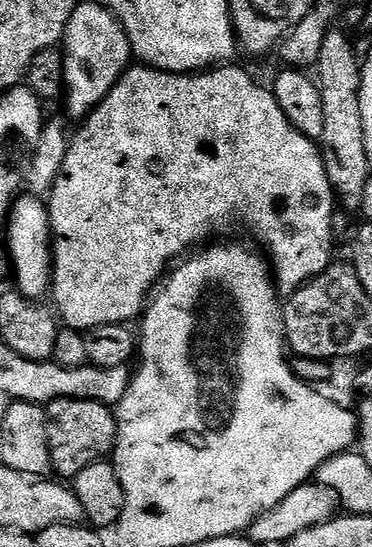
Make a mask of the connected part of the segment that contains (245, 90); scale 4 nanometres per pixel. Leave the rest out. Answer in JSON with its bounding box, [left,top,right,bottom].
[46,64,334,332]

